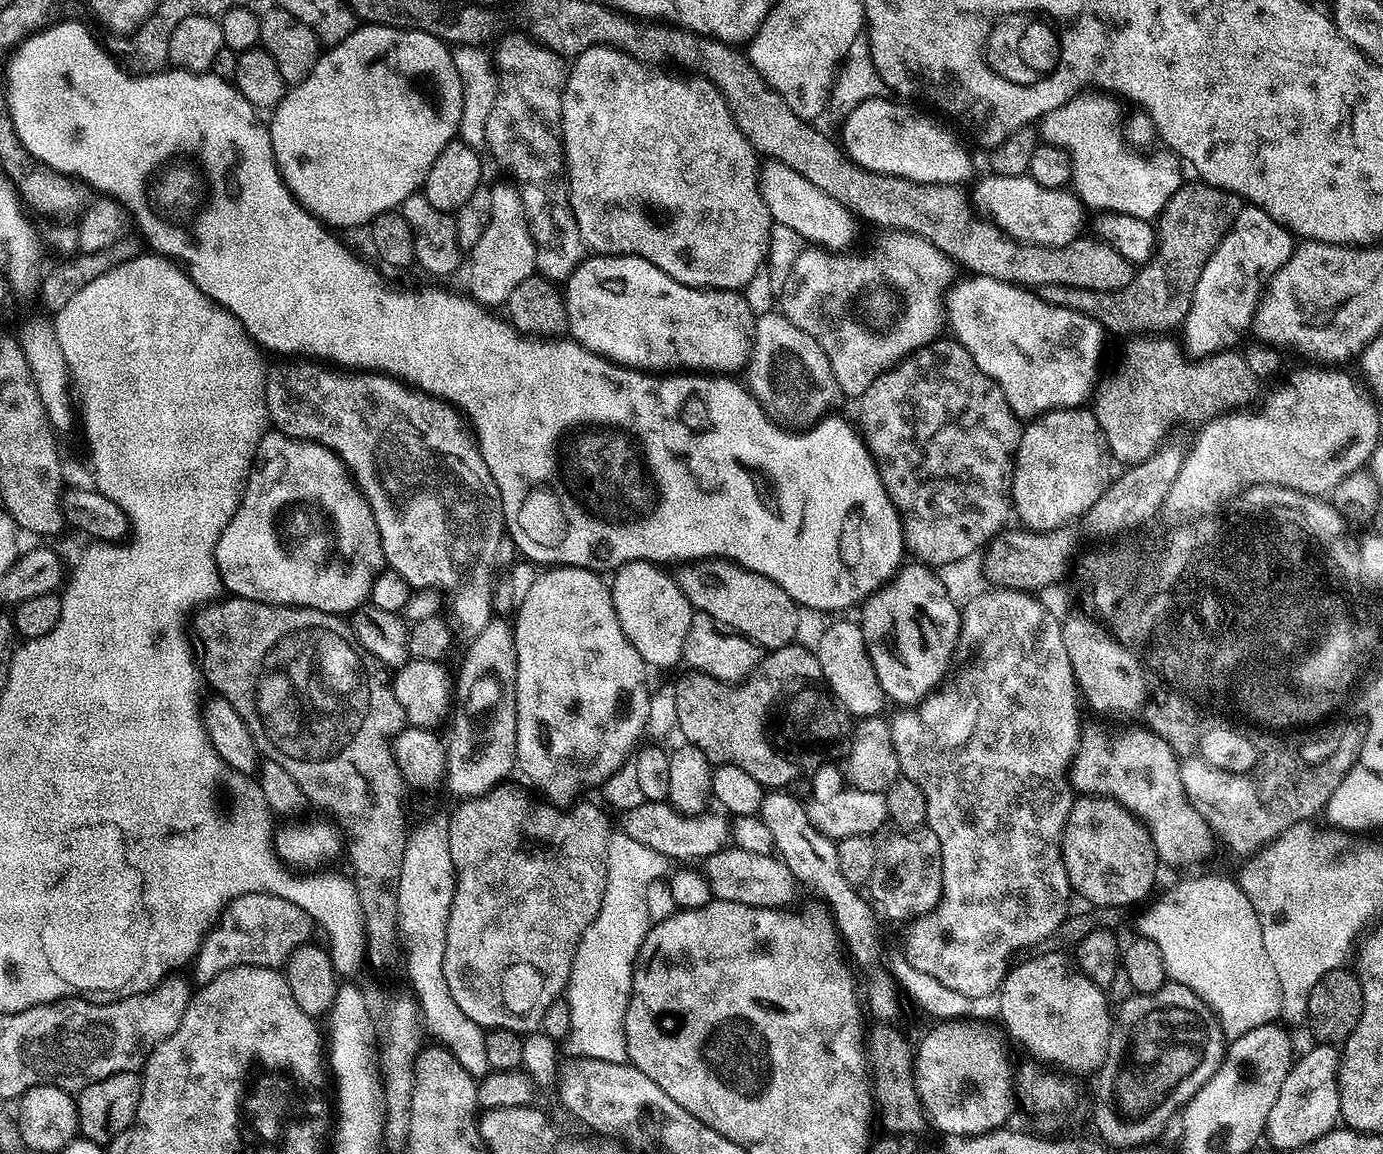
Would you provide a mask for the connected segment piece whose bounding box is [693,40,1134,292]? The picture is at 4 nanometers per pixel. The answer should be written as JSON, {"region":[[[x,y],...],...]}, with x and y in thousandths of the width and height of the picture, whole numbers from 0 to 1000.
{"region":[[[517,35],[515,38],[506,38],[506,49],[503,49],[501,56],[506,52],[503,57],[509,55],[509,60],[505,63],[511,69],[521,69],[523,76],[521,79],[526,81],[523,87],[529,95],[531,107],[537,114],[537,118],[543,124],[546,131],[555,138],[563,140],[576,147],[578,153],[581,153],[584,158],[593,163],[594,166],[602,170],[603,173],[609,176],[615,185],[623,192],[626,191],[641,198],[655,199],[662,203],[667,209],[675,212],[678,218],[683,220],[686,225],[701,232],[701,237],[707,239],[715,239],[719,243],[724,243],[728,246],[736,246],[738,248],[751,248],[753,246],[770,246],[777,250],[785,251],[794,251],[795,253],[808,253],[815,248],[819,241],[820,231],[808,217],[799,211],[795,206],[784,208],[779,206],[772,212],[767,215],[750,214],[742,211],[735,211],[730,207],[717,192],[708,191],[705,187],[704,178],[701,176],[701,167],[696,166],[697,163],[690,159],[664,159],[652,153],[642,153],[623,146],[611,131],[596,115],[590,113],[588,107],[579,103],[574,99],[567,86],[558,78],[553,69],[548,64],[547,59],[542,54],[540,48],[533,41]]]}

